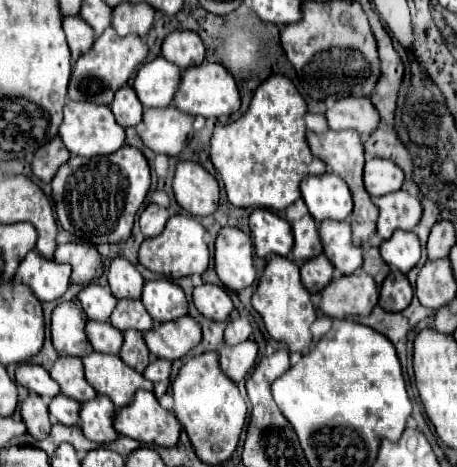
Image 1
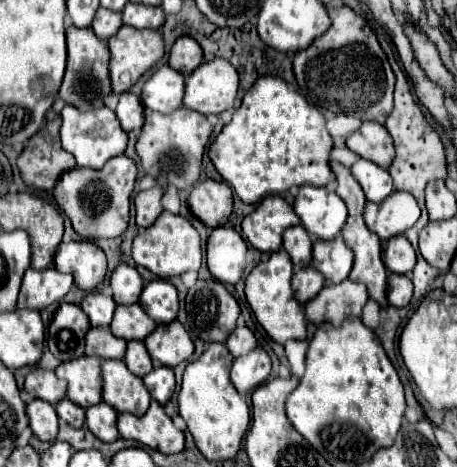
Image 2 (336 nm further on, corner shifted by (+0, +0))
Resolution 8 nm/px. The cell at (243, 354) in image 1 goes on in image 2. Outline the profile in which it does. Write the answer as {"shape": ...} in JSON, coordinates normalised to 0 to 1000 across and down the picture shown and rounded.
{"shape":[[[558,743],[532,764],[510,769],[505,786],[505,820],[523,837],[523,846],[536,846],[580,820],[580,812],[593,799],[593,769],[575,743]]]}

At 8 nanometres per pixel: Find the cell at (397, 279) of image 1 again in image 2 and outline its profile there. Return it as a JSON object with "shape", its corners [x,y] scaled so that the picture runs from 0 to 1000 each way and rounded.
{"shape":[[[856,585],[851,589],[851,619],[847,619],[847,645],[860,657],[886,657],[895,653],[904,636],[904,606],[886,589]]]}

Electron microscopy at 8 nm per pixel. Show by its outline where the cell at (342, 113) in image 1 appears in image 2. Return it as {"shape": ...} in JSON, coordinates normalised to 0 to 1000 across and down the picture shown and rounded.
{"shape":[[[803,259],[777,285],[759,293],[759,315],[794,340],[807,340],[834,358],[851,358],[864,332],[860,298],[834,263]]]}

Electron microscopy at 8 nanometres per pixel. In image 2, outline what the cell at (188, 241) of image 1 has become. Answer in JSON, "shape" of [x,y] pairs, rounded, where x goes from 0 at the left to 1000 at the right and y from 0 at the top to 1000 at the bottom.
{"shape":[[[357,452],[330,486],[309,490],[304,503],[295,507],[295,516],[291,516],[291,559],[300,567],[322,572],[330,585],[339,585],[344,593],[357,593],[357,597],[400,589],[405,580],[435,580],[440,559],[444,559],[435,499],[405,465]]]}

